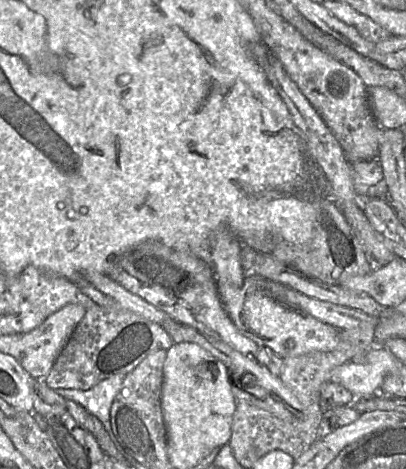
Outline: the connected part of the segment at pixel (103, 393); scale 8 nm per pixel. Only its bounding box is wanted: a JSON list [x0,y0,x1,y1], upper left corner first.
[63,374,124,435]

